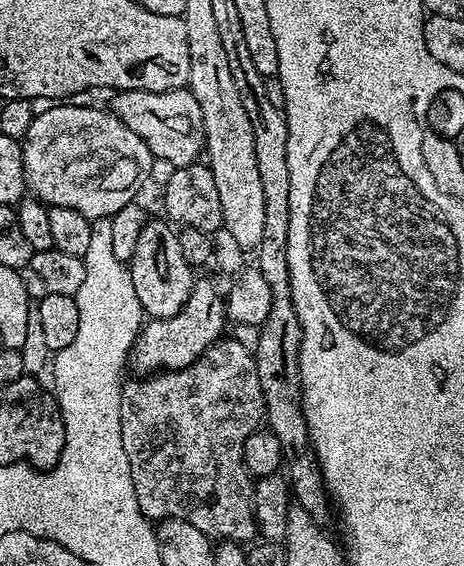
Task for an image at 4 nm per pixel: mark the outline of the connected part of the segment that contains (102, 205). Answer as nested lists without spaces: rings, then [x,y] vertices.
[[[56,103],[48,111],[36,115],[30,123],[30,131],[22,138],[24,146],[24,174],[28,189],[39,200],[49,206],[61,205],[82,211],[89,219],[113,217],[122,207],[137,200],[136,192],[144,185],[148,172],[154,166],[150,147],[126,123],[122,123],[111,111],[72,105],[76,103]]]

